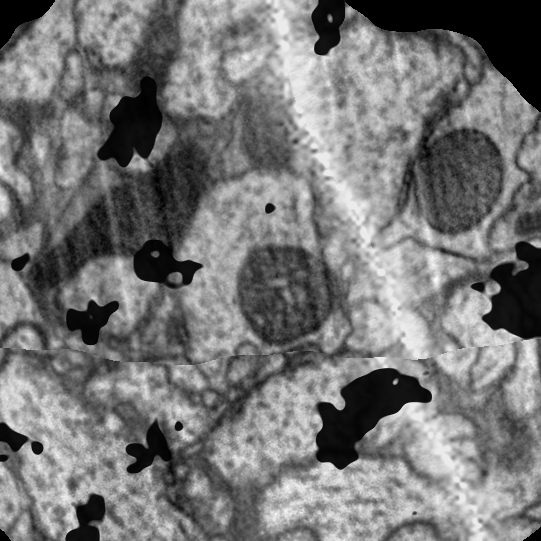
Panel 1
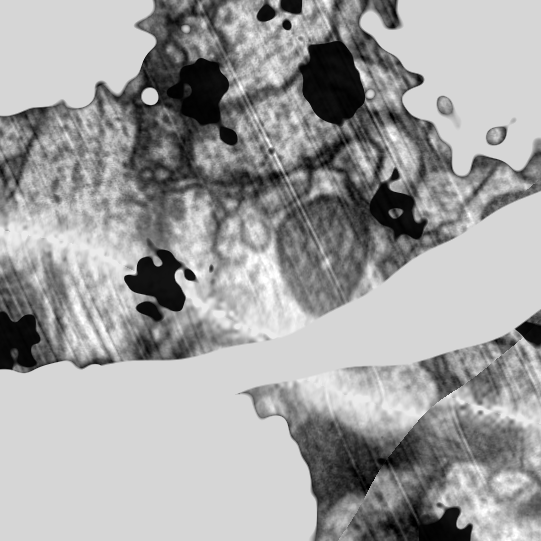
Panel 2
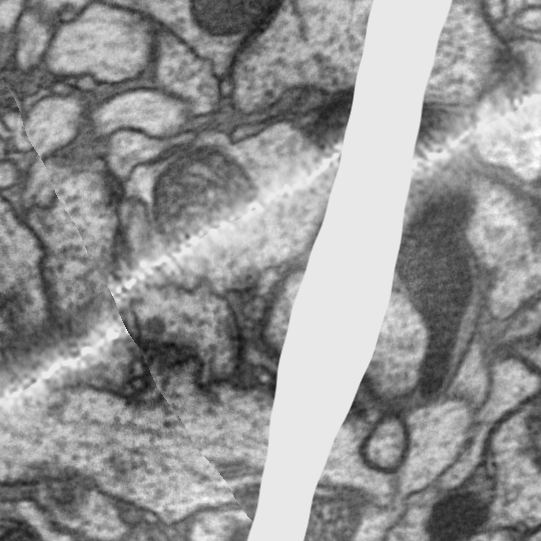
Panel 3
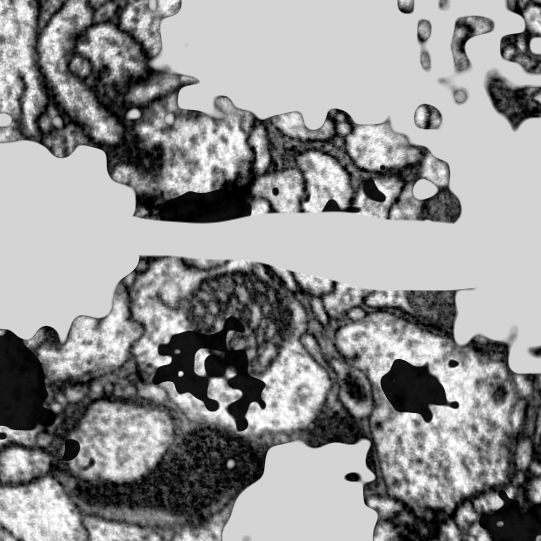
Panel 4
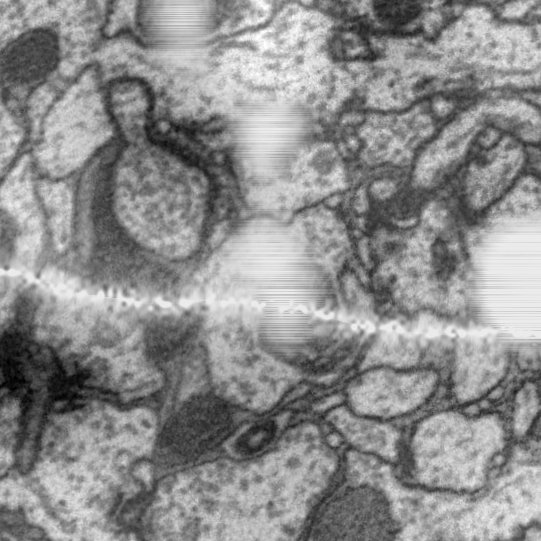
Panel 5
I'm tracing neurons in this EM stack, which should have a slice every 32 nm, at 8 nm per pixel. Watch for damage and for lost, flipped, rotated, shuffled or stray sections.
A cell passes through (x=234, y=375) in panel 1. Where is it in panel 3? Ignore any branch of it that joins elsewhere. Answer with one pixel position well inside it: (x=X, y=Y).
(x=135, y=236)

